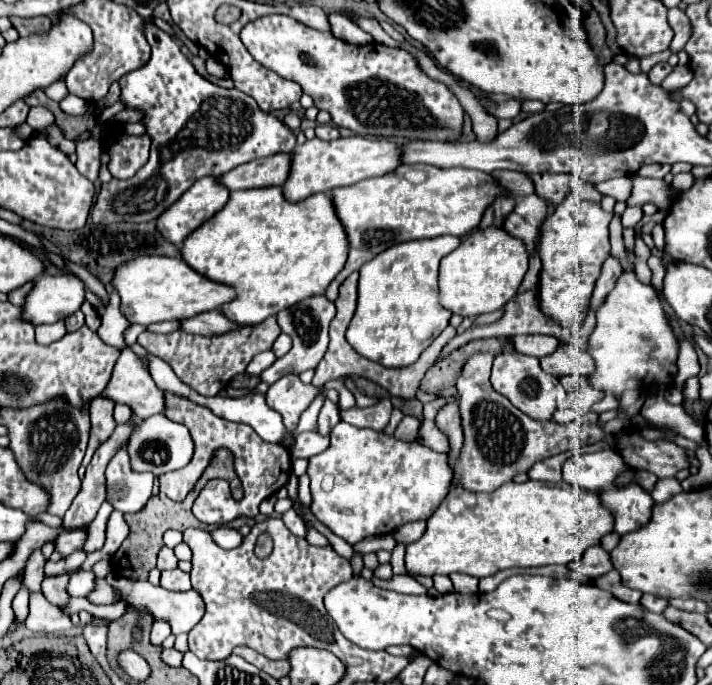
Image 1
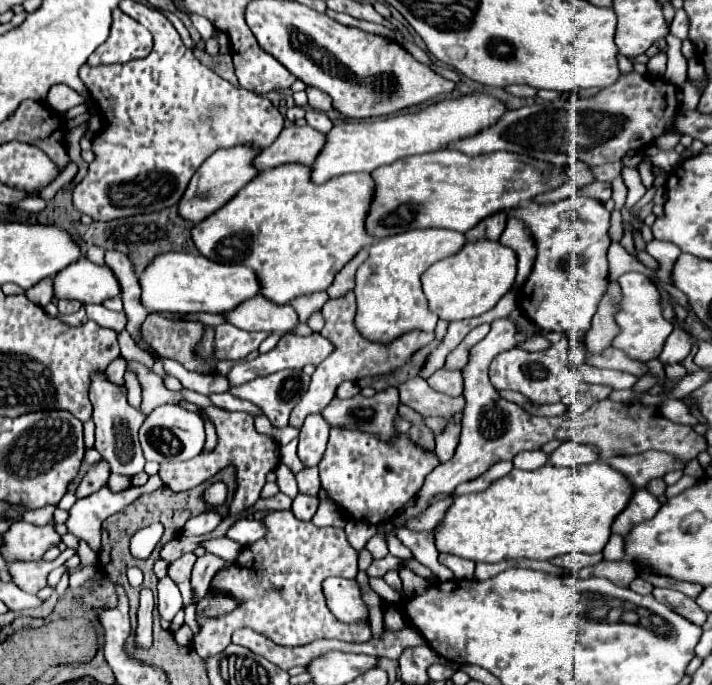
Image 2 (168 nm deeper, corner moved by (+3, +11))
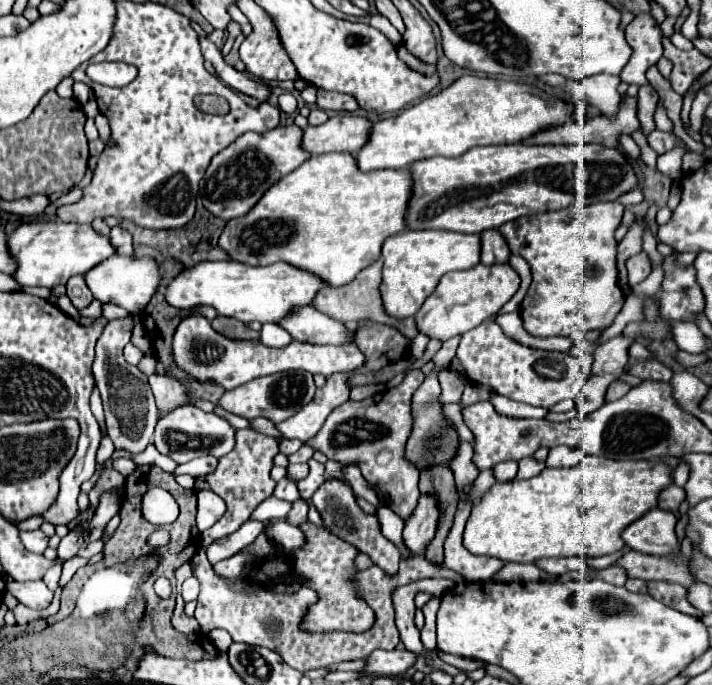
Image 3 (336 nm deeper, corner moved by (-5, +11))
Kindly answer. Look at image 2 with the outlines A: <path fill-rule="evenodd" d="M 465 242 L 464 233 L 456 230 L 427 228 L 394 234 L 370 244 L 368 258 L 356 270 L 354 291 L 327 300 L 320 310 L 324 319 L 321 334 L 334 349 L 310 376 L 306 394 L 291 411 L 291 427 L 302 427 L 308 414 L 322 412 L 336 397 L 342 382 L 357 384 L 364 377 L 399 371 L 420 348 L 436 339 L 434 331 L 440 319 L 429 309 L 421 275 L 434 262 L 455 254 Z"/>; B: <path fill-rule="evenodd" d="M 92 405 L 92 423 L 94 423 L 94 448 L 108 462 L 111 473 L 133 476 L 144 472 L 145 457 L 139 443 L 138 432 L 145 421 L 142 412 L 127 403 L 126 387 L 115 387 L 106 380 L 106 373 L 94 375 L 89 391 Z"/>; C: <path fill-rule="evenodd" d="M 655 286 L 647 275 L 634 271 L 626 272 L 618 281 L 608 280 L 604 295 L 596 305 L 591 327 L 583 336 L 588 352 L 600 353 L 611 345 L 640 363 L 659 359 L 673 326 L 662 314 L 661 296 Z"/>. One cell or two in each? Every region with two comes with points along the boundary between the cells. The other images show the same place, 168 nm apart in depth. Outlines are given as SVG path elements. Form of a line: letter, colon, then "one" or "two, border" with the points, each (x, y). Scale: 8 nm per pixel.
A: two, border (354, 291), (356, 308), (353, 324), (368, 341), (383, 344), (413, 330), (433, 332)
B: one
C: two, border (618, 281), (619, 300), (613, 316), (617, 332), (611, 344)

